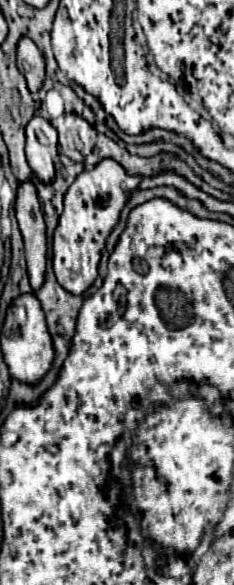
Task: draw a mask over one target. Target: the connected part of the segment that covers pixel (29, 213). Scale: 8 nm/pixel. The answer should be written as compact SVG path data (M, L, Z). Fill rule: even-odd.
M22 183L18 187L16 199L16 219L20 223L20 231L26 245L26 261L28 261L28 277L34 291L38 291L44 283L46 275L46 223L42 215L42 207L38 203L38 195L32 183Z

